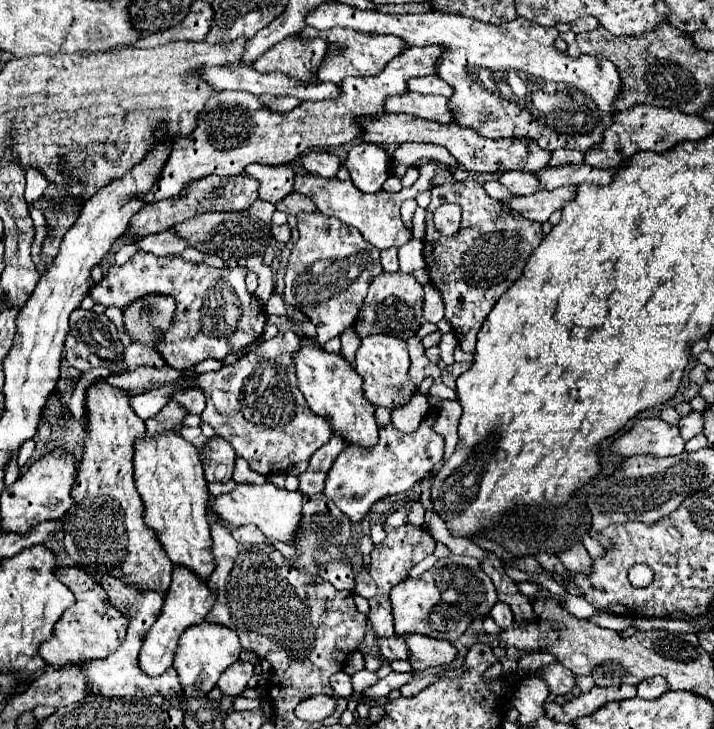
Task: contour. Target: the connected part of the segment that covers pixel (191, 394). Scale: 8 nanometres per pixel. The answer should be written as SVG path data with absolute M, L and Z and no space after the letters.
M194 387L182 389L174 395L174 399L188 409L188 413L202 413L204 411L204 391L196 391Z

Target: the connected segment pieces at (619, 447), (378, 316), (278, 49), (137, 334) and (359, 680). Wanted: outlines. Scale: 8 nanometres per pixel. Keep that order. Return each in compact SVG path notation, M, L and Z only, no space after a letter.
M638 419L630 431L626 431L622 437L614 441L614 455L620 455L624 459L632 455L652 455L652 457L666 457L666 455L678 455L684 451L684 441L678 433L676 425L668 425L662 419Z
M380 273L374 277L374 281L368 287L368 295L362 303L360 315L354 323L360 337L374 335L374 333L388 333L400 339L412 337L420 323L422 323L422 303L424 303L424 291L422 285L406 273Z
M288 37L276 43L268 53L264 53L252 67L260 73L280 71L290 79L300 79L302 83L316 83L312 73L312 41L302 41L298 37Z
M148 295L128 305L124 315L124 329L132 343L142 343L158 349L162 333L174 323L176 301L168 295Z
M362 669L362 671L356 671L352 675L352 685L354 685L354 693L360 695L364 689L372 687L374 683L378 681L378 675L374 671L368 671L368 669Z

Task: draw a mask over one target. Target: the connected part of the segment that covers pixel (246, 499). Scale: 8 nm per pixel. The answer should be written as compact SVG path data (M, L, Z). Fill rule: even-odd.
M236 483L236 487L230 493L222 493L214 497L212 503L212 513L234 527L242 527L242 525L256 525L262 529L262 533L266 535L268 541L284 541L284 543L292 543L296 529L298 529L298 521L300 521L300 513L302 513L302 495L300 491L288 491L288 489L278 489L272 483L264 483L264 485L252 485L252 483Z

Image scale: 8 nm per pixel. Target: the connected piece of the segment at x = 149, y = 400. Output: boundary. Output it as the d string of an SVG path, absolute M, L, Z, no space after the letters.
M164 385L160 389L152 389L148 393L136 395L132 401L132 409L138 413L138 417L142 417L144 421L152 415L156 415L156 411L160 411L160 407L164 407L164 403L168 403L168 395L172 395L172 391L178 391L180 385L172 387L172 385Z

